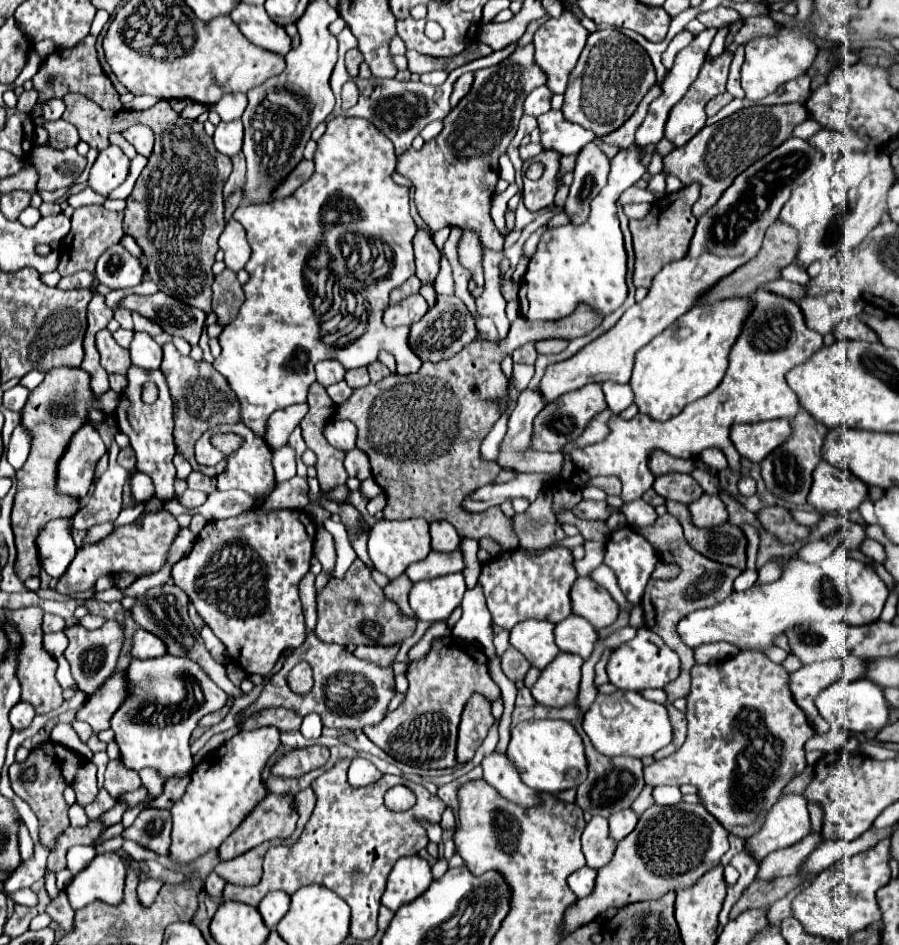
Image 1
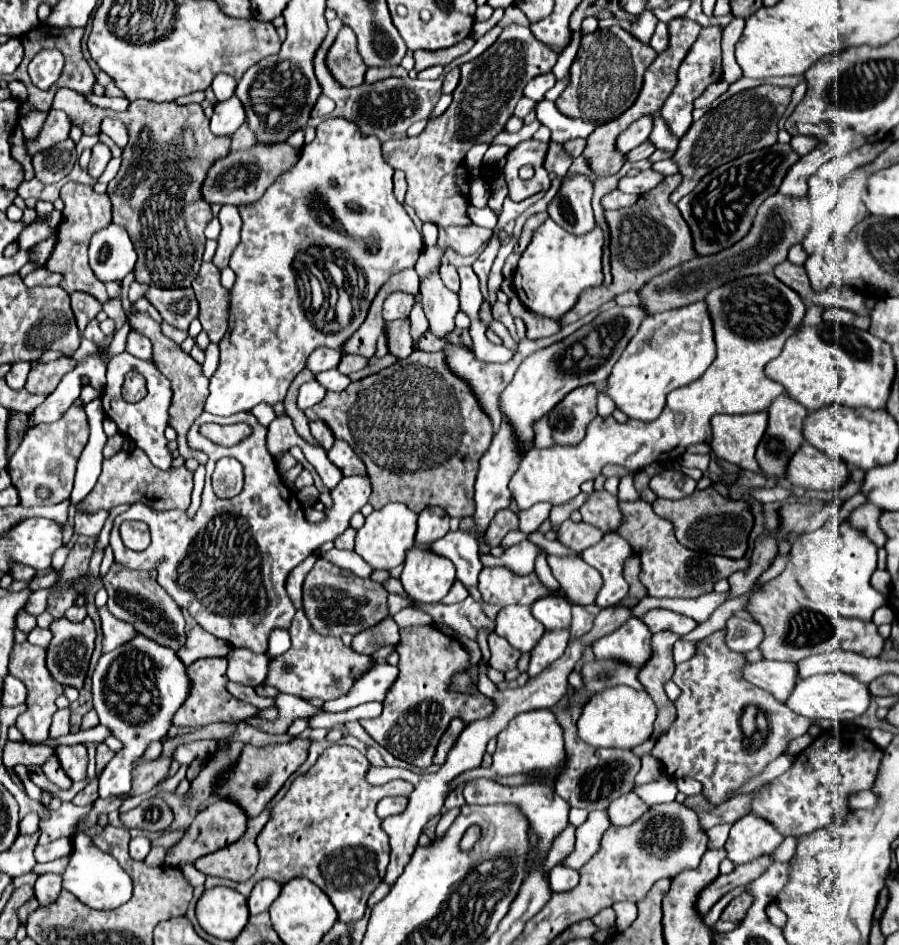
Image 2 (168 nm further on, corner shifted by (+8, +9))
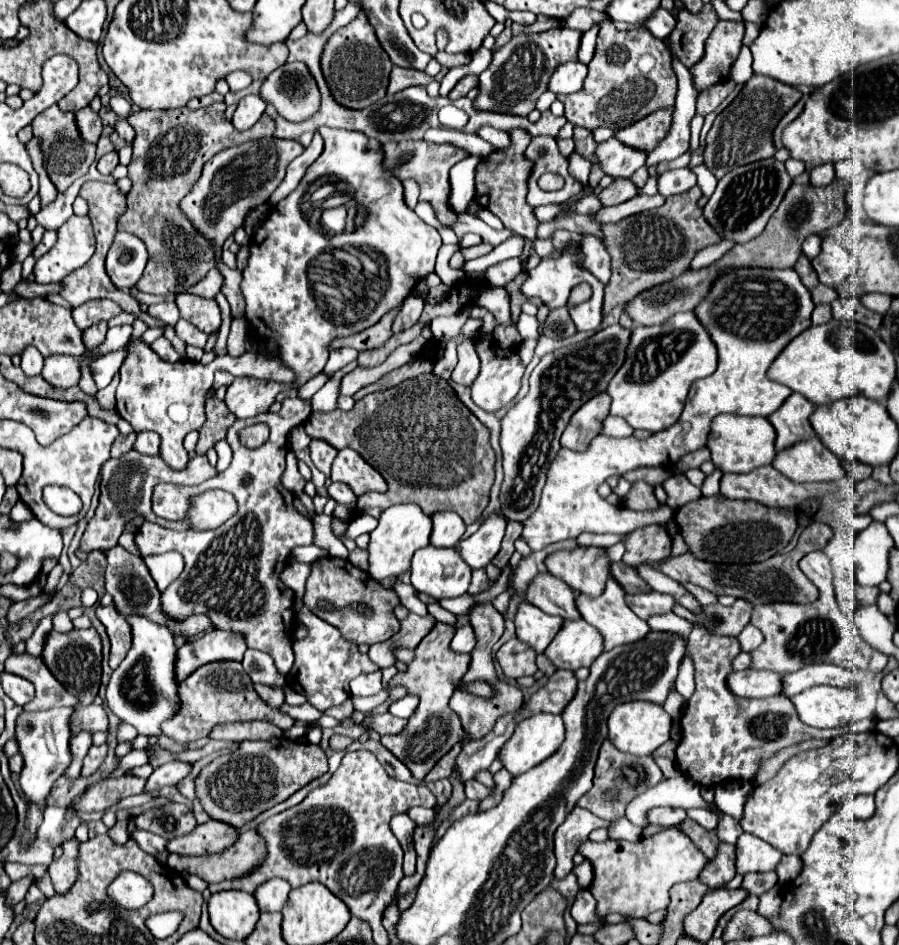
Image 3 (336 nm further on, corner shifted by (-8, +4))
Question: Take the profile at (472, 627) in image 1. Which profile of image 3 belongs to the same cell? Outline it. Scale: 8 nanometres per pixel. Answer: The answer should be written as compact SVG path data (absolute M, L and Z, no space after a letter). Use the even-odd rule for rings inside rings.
M492 514L490 518L486 518L482 522L482 526L480 526L480 530L476 534L472 534L466 540L460 540L458 550L460 550L462 558L466 560L466 564L472 570L486 568L492 562L492 558L500 550L500 542L504 538L504 530L506 530L504 516Z

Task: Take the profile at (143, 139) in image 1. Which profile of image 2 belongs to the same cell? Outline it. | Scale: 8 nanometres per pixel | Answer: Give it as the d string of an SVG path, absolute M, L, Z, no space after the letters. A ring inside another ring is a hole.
M104 119L102 121L102 133L106 133L120 149L124 149L128 145L128 131L126 131L124 123L120 123L116 119Z

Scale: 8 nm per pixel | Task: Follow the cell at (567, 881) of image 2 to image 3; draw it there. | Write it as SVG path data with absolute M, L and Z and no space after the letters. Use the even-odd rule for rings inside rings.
M580 890L570 914L576 924L602 924L602 918L596 914L596 900L588 890Z

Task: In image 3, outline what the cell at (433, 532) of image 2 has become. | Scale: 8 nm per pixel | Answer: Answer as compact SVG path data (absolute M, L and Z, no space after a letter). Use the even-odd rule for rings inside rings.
M436 512L432 516L432 538L430 542L440 548L452 548L462 540L462 534L466 532L464 520L456 512Z

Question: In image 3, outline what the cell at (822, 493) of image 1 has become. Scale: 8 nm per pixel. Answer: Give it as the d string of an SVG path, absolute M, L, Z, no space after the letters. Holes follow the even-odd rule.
M816 436L776 452L772 464L792 482L834 482L846 476L840 458L836 458Z

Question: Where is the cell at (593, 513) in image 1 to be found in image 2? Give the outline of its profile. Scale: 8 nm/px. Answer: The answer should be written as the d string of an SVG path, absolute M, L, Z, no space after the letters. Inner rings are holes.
M594 491L588 497L588 501L580 507L580 513L586 523L596 525L604 533L616 531L620 525L620 519L622 519L616 497L612 497L608 491L600 491L600 493Z

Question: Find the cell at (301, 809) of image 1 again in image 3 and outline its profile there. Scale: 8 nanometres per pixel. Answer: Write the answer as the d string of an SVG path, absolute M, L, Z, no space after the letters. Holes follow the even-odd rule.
M246 830L224 852L208 856L168 856L168 866L180 874L196 874L204 882L222 882L244 876L264 858L264 840L254 830Z

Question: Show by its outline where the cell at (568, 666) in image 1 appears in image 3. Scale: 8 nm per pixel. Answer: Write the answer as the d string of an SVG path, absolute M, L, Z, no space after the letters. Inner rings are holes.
M580 618L564 620L562 628L558 630L544 654L556 664L556 668L578 670L582 666L590 668L602 652L604 642L600 632Z

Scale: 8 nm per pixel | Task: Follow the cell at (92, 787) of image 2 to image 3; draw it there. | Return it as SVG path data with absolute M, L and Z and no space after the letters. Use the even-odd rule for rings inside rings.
M124 774L120 778L104 778L86 788L84 796L72 804L76 812L104 812L116 806L122 798L142 792L142 778Z

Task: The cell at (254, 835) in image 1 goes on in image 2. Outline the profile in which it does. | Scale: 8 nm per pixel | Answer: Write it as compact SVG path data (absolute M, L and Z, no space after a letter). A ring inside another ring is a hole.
M218 799L216 803L208 805L204 811L200 811L196 815L196 819L192 821L192 825L186 831L186 835L182 837L182 841L178 845L174 845L166 853L166 865L184 867L186 863L194 863L196 859L200 859L200 857L204 857L208 853L224 849L230 843L238 841L246 833L246 827L248 827L248 815L246 815L246 811L238 803L234 803L230 799Z

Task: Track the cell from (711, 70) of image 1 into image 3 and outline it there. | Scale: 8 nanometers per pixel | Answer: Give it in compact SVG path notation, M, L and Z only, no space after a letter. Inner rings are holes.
M718 20L704 48L704 58L690 68L698 90L728 80L730 66L740 54L744 38L744 22Z

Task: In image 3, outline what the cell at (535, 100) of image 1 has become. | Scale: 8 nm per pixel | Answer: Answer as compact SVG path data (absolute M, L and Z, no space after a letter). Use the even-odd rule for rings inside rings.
M578 60L566 62L554 70L548 88L554 94L574 94L582 88L584 78L586 78L586 64L582 64Z

